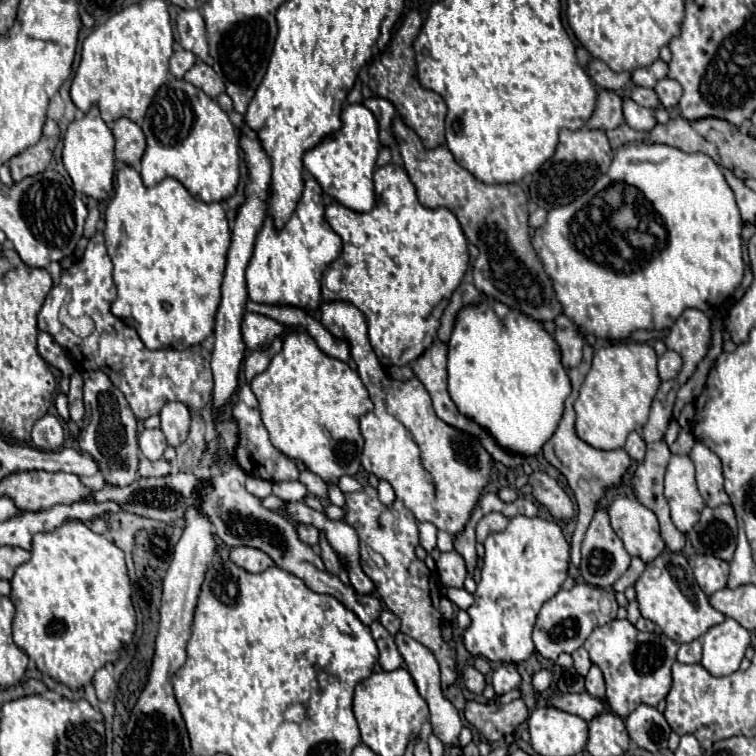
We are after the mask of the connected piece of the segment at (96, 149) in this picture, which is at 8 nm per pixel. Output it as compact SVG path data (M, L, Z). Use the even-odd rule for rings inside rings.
M93 107L89 113L85 113L83 119L75 119L69 123L65 139L63 139L63 165L73 179L73 187L87 197L93 197L97 201L109 199L113 191L113 171L115 171L115 155L113 155L115 139L111 129L105 125L105 121L99 117L99 109Z

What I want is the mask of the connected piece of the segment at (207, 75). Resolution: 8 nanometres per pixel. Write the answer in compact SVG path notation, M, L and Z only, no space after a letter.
M197 61L185 75L183 75L185 81L193 83L195 87L199 87L201 91L205 91L211 99L215 99L217 95L221 95L225 91L225 85L223 81L217 77L217 73L205 65L203 61Z

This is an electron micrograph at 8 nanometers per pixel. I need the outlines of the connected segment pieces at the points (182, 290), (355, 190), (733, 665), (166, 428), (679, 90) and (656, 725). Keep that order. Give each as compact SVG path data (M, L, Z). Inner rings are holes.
M123 167L117 173L115 197L111 199L105 211L103 233L109 257L115 265L113 281L117 285L117 299L111 305L111 311L117 317L121 317L127 325L135 327L139 331L141 341L149 349L193 347L213 333L215 313L221 299L223 269L227 261L227 249L231 243L231 229L221 203L203 203L195 199L173 177L167 177L153 187L145 187L139 173L133 167ZM175 323L185 323L185 331L175 331L175 327L183 327Z
M347 105L341 119L343 125L339 131L323 137L319 145L303 155L303 165L317 179L327 195L353 211L367 213L375 207L373 171L379 153L379 127L373 113L365 105Z
M727 617L723 623L713 625L709 629L701 643L703 643L701 665L711 675L723 677L739 669L739 663L745 657L745 649L751 645L751 635L735 619Z
M165 403L161 409L161 431L171 447L179 447L189 435L191 413L183 403Z
M665 77L663 81L657 83L655 93L659 95L661 105L663 105L665 109L671 109L671 107L675 107L675 105L679 103L679 99L681 99L681 95L683 95L683 87L681 87L677 81Z
M639 705L627 719L627 733L629 737L643 749L651 753L661 753L667 749L667 739L671 733L669 723L665 721L663 713L659 713L651 705Z

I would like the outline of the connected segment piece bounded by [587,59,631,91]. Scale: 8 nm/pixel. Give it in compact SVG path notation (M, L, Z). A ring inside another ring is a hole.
M591 59L589 65L587 65L587 73L591 73L591 79L603 87L603 89L609 89L609 91L619 91L625 87L625 83L631 79L629 73L621 71L621 73L615 73L611 71L605 63L597 61L597 59Z

